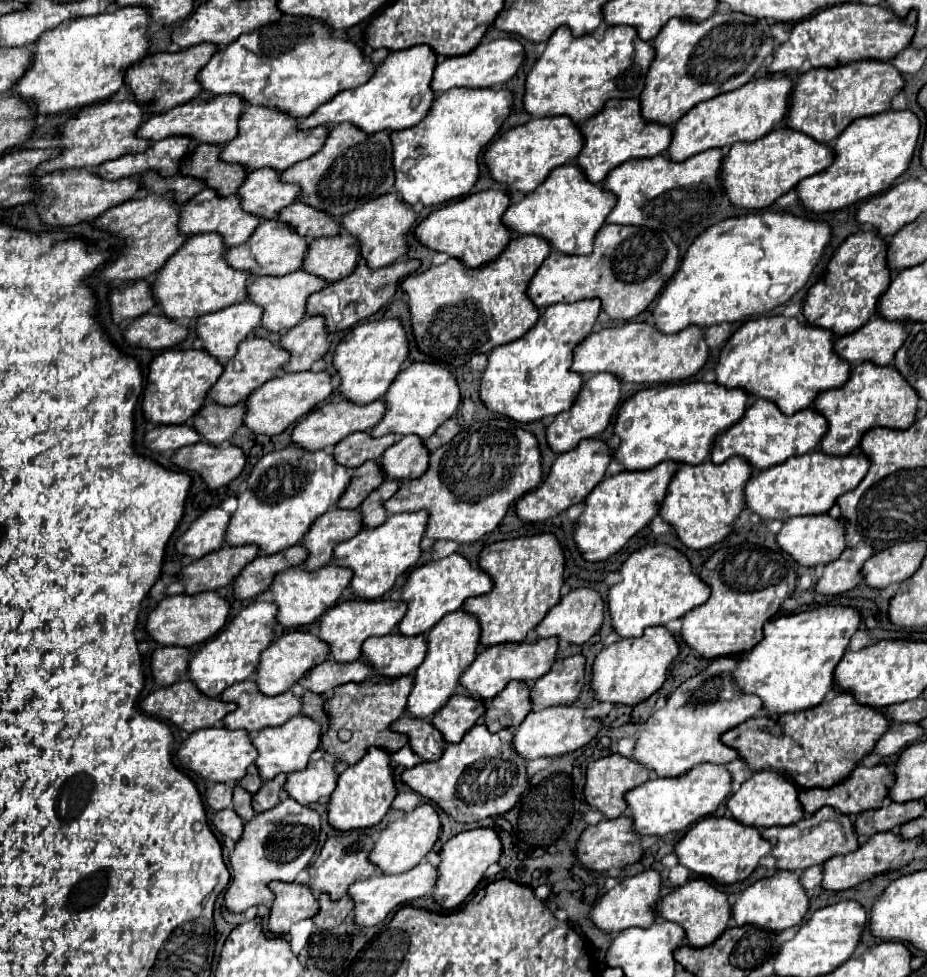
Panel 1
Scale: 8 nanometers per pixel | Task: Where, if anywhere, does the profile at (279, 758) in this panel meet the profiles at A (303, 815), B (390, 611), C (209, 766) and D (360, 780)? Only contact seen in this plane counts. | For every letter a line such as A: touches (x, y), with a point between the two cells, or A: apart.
A: apart
B: apart
C: touches (255, 747)
D: apart

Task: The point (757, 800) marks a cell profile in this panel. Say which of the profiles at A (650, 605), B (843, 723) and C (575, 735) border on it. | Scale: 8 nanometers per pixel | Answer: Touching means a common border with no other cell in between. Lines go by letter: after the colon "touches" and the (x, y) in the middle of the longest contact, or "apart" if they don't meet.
A: apart
B: touches (782, 772)
C: apart

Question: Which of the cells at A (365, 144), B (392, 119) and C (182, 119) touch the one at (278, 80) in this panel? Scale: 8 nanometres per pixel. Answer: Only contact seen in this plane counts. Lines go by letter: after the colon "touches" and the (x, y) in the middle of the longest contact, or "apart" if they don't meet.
A: apart
B: touches (341, 91)
C: touches (230, 94)

